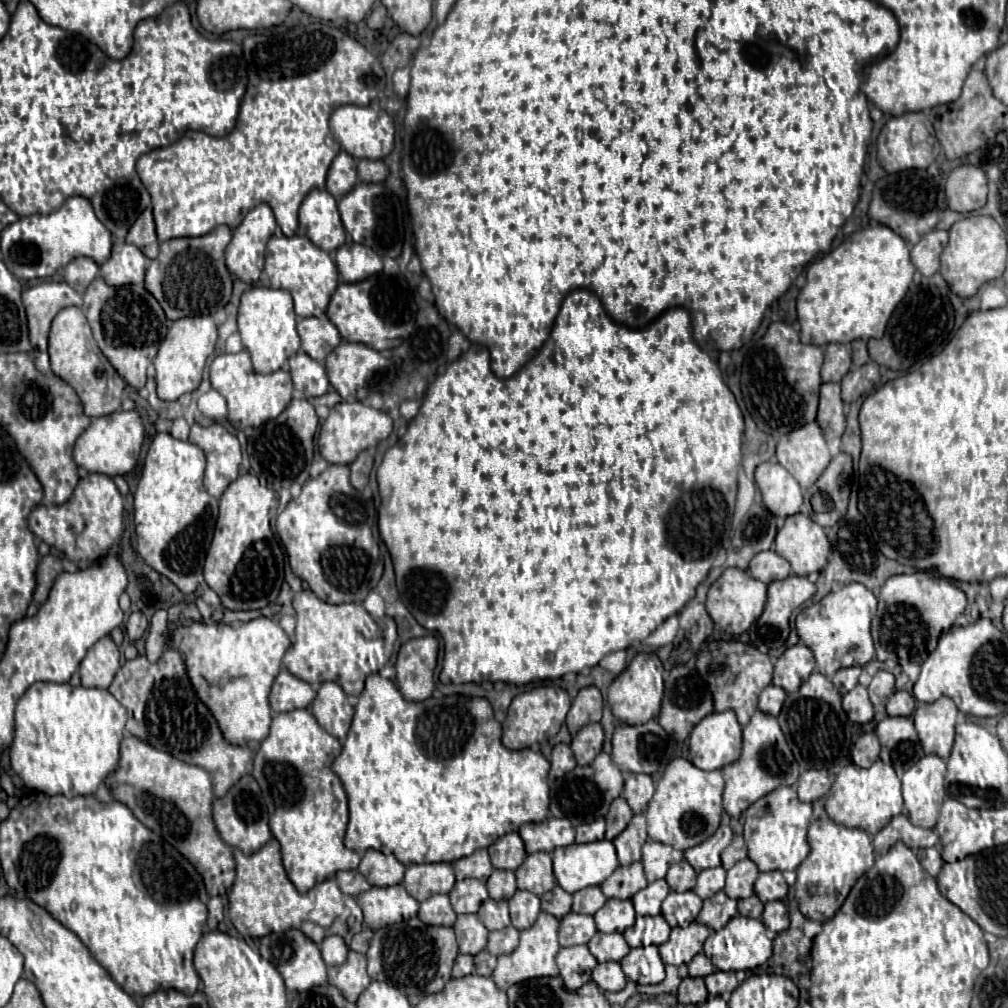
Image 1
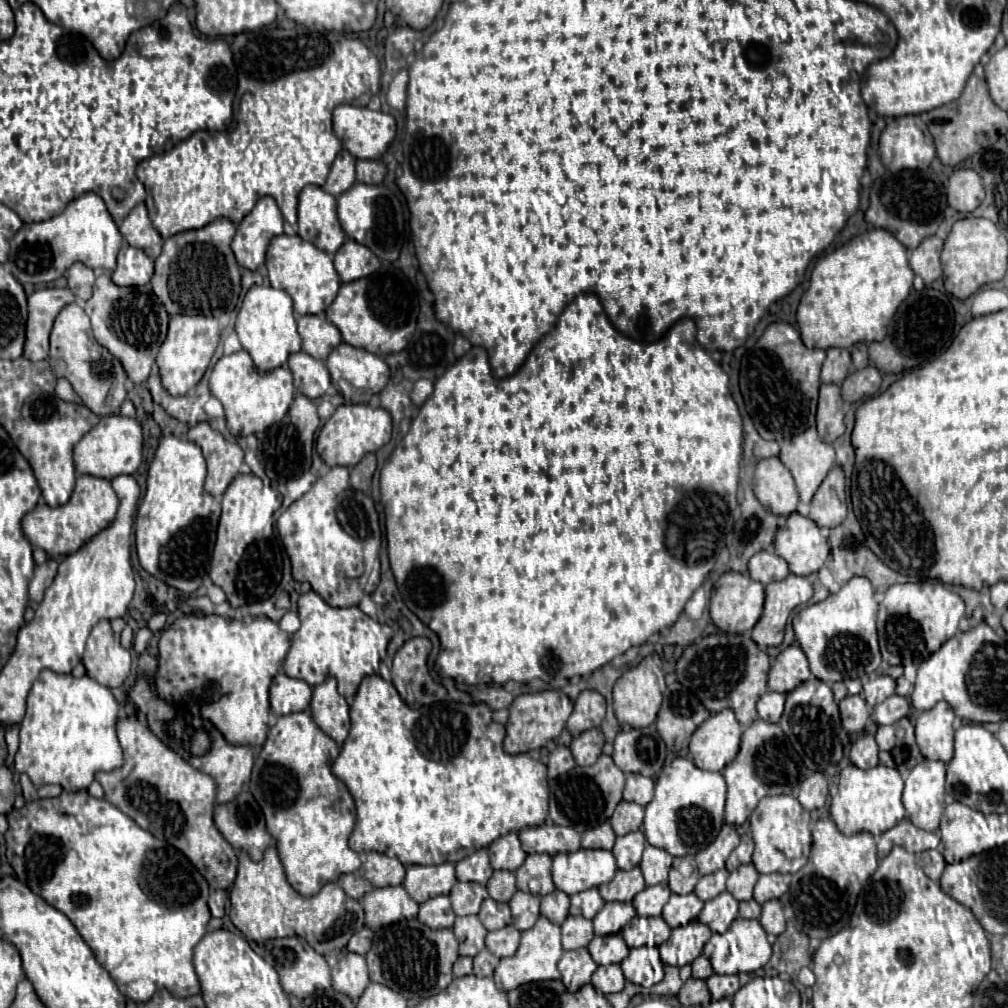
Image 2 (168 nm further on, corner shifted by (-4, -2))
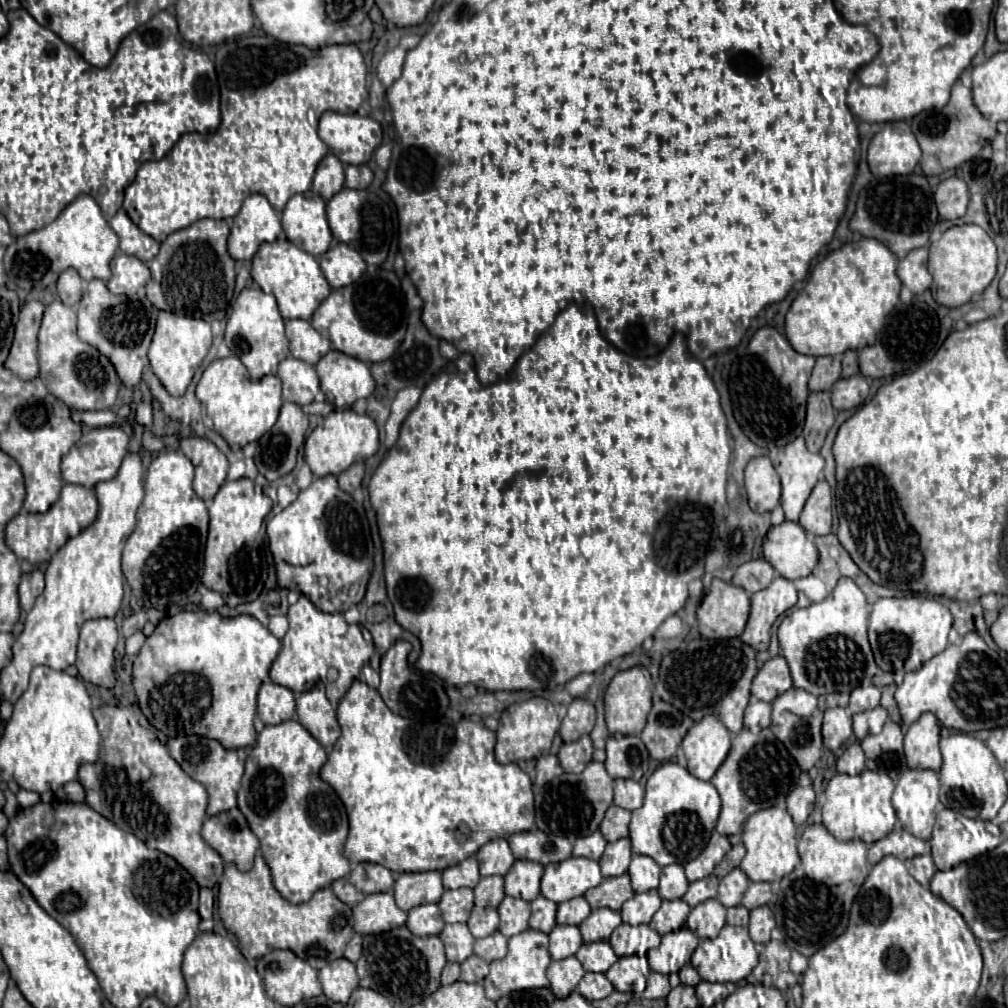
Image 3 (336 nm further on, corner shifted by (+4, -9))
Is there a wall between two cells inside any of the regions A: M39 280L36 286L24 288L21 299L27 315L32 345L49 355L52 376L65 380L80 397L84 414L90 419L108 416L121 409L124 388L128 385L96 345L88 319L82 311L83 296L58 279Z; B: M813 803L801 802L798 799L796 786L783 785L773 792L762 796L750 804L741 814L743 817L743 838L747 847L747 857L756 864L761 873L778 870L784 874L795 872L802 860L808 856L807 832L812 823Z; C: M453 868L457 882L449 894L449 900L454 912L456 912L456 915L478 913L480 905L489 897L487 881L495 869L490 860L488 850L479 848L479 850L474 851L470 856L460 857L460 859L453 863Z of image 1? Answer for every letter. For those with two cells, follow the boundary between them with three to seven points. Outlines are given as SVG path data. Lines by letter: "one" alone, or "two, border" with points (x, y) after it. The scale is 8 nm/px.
A: two, border (80, 307), (76, 305), (64, 307), (51, 320), (48, 330), (47, 352)
B: one
C: two, border (457, 881), (471, 877), (486, 883)

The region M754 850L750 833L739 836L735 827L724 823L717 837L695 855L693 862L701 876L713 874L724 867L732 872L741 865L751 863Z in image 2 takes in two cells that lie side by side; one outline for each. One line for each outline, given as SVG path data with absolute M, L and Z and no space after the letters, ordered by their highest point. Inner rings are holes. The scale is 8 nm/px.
M724 823L717 837L701 852L695 855L693 862L701 876L713 874L725 867L726 859L738 846L741 836L738 835L735 827Z
M750 833L741 836L738 846L730 853L730 857L726 859L725 868L729 872L736 870L741 865L751 863L752 853L755 850L755 844Z

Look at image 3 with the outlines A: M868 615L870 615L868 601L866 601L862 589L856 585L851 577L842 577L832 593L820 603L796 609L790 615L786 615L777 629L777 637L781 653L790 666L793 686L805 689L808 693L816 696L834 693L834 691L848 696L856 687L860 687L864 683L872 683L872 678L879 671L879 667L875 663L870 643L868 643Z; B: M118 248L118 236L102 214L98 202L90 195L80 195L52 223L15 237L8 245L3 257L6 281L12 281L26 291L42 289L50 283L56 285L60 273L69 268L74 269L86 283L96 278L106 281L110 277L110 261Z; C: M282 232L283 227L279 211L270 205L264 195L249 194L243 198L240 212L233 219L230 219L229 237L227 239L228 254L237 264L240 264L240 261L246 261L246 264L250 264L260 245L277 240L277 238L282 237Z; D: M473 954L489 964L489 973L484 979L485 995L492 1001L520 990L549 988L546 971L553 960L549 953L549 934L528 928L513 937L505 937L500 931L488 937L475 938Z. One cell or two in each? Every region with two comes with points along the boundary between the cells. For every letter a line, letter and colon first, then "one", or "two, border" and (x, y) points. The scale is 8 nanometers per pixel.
A: one
B: one
C: one
D: two, border (509, 938), (507, 940), (507, 953), (502, 958), (491, 960), (488, 963)

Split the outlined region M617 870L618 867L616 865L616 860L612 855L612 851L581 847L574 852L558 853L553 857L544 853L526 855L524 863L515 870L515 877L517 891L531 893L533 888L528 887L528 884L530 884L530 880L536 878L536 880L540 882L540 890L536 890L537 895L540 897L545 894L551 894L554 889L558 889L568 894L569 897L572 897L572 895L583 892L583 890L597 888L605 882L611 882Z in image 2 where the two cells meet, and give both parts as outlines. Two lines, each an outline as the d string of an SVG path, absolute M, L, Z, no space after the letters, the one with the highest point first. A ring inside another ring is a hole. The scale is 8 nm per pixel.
M580 848L553 856L552 881L569 897L578 892L611 882L618 867L612 851Z
M548 854L526 855L524 863L515 870L517 891L531 893L533 888L528 887L528 884L530 884L530 880L536 878L540 882L540 890L536 890L537 895L542 897L545 894L551 894L555 889L551 875L552 866L553 857Z

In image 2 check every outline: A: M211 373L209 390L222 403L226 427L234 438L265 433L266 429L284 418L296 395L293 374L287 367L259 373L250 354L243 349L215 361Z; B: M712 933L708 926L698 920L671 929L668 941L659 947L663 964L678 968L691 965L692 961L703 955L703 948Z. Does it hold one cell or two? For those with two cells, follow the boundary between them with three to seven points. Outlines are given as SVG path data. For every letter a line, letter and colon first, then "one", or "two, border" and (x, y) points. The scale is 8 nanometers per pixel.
A: one
B: one

